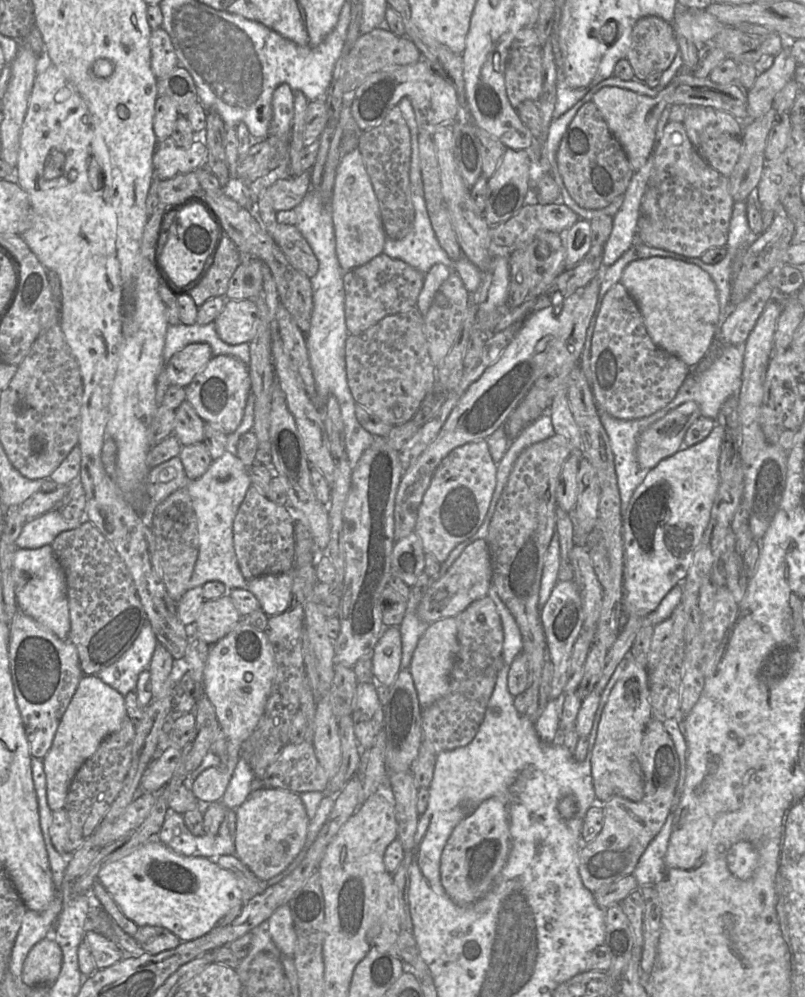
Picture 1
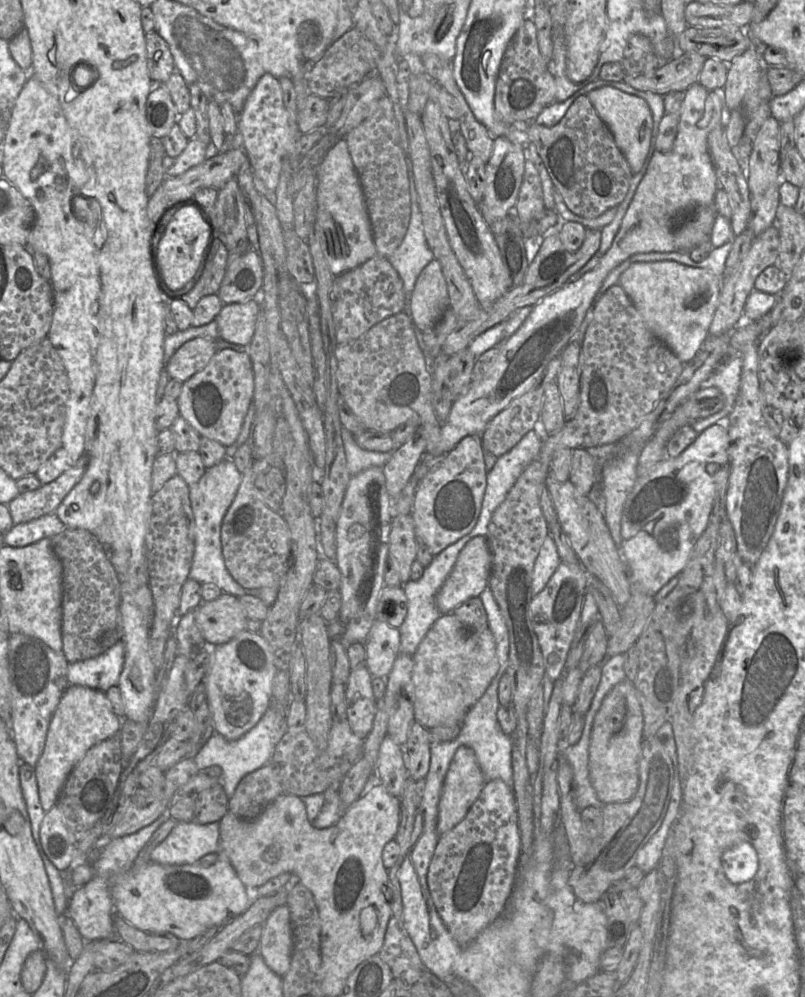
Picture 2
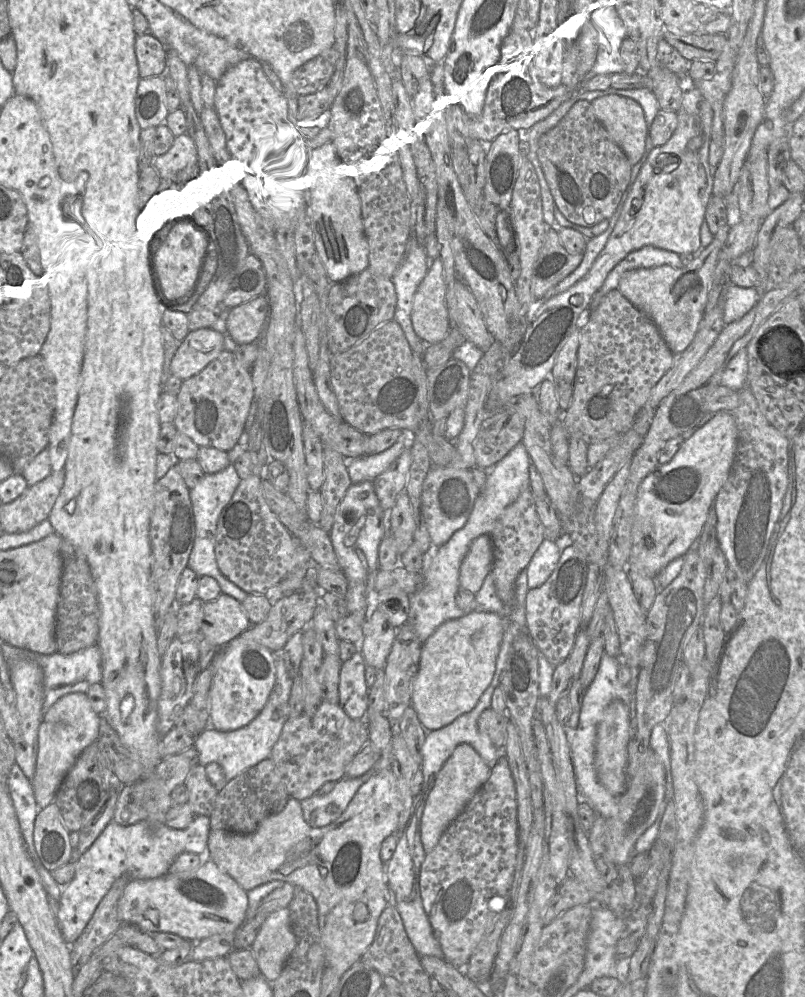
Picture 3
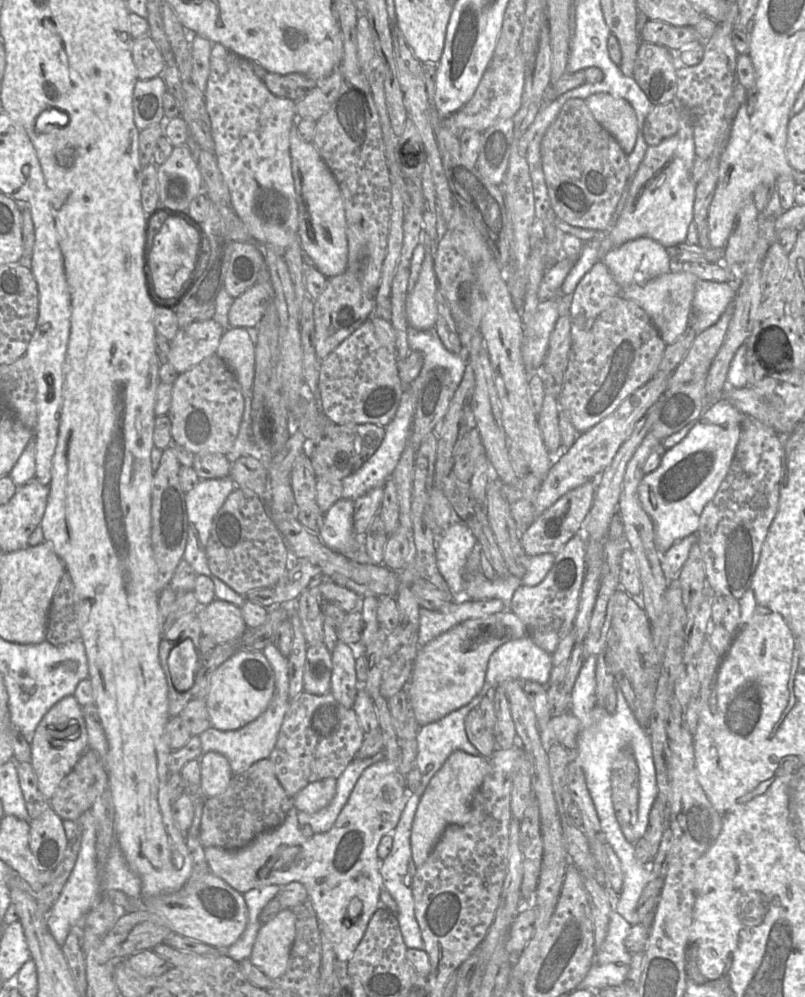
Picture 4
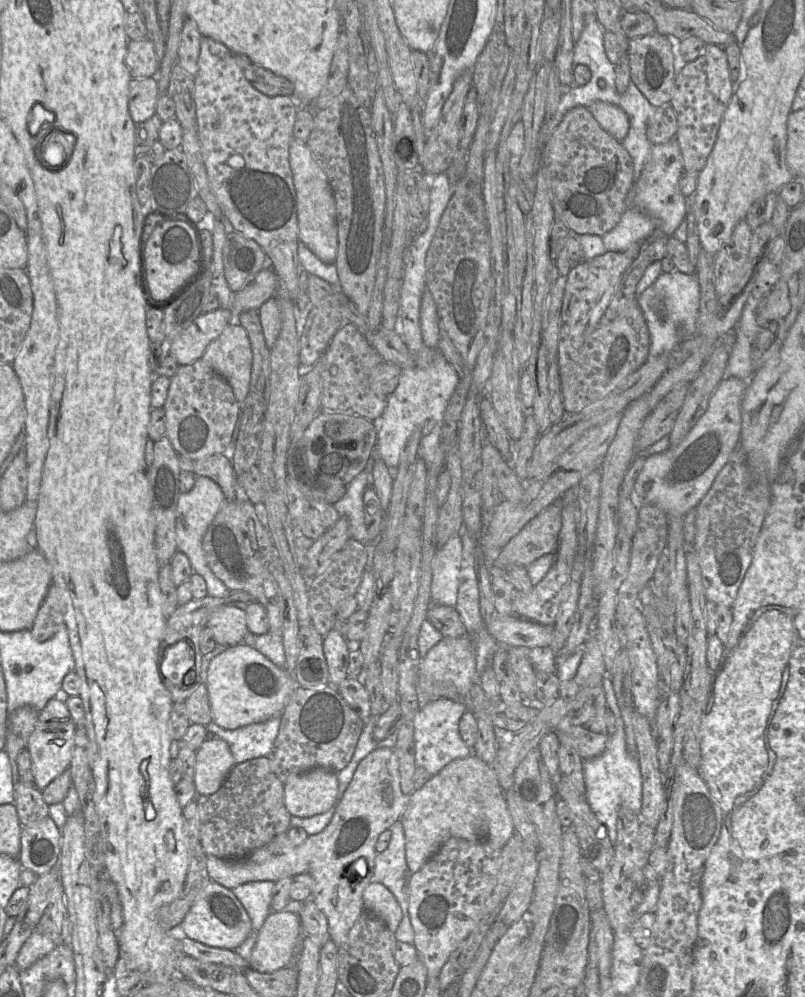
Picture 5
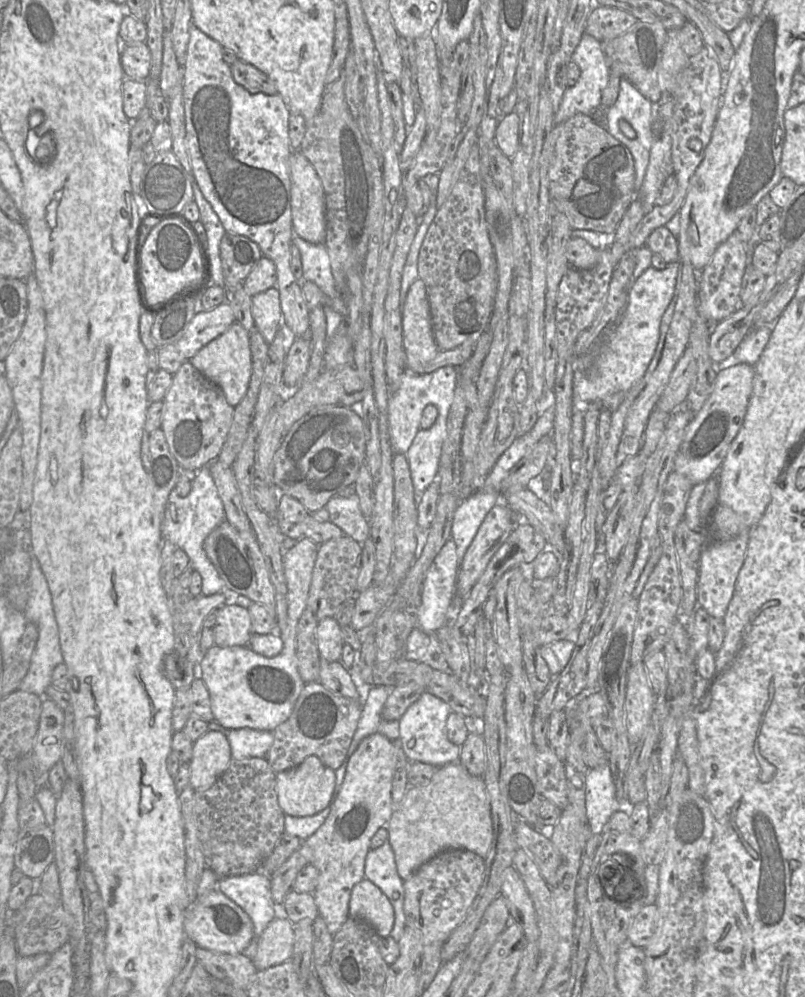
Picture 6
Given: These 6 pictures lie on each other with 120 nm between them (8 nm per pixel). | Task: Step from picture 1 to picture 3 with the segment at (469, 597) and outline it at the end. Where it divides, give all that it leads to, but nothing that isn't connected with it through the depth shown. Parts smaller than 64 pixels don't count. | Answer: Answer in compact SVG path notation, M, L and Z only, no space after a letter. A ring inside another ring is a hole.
M479 536L470 545L469 550L464 557L459 574L459 590L476 594L486 576L491 572L492 568L492 550L491 542L488 536Z

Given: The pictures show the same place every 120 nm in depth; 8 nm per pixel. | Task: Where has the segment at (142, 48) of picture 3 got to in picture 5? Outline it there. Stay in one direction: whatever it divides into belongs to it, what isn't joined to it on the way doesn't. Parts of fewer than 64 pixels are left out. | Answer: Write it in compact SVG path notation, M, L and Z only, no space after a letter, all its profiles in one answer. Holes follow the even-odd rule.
M147 37L141 40L129 40L125 63L132 78L149 78L159 69L154 43Z

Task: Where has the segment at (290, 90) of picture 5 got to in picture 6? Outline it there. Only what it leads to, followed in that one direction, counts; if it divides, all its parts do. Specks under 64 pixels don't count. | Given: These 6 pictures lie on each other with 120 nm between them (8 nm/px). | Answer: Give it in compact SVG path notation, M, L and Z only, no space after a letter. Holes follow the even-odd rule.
M238 59L230 65L230 69L235 82L250 93L277 94L273 80L252 64Z

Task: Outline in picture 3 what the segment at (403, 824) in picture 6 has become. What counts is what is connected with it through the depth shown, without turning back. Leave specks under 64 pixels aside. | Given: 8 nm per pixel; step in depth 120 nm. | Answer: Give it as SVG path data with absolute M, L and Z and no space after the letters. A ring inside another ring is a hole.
M463 743L454 749L437 776L435 784L427 797L422 814L420 834L426 853L434 849L448 826L488 780L490 771L491 768L469 744Z

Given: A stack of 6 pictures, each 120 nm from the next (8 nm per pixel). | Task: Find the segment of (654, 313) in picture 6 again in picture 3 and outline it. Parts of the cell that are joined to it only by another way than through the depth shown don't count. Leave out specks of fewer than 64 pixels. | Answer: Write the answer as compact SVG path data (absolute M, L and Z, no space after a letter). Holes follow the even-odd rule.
M728 284L723 290L723 319L725 324L731 324L746 315L760 300L758 288L744 288Z

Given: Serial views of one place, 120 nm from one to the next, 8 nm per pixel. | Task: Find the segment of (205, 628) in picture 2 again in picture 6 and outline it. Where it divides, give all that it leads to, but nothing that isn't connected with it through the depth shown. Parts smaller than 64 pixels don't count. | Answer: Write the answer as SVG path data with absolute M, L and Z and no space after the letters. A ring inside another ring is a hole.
M235 604L217 610L214 643L221 647L248 646L252 636L248 609Z

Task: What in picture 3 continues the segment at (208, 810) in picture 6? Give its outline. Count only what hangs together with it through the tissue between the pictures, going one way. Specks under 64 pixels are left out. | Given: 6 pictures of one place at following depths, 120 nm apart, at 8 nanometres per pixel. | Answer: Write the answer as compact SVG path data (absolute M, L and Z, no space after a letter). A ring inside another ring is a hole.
M267 758L228 781L218 792L209 816L210 829L251 834L267 816L283 810L289 797L283 778L272 759Z

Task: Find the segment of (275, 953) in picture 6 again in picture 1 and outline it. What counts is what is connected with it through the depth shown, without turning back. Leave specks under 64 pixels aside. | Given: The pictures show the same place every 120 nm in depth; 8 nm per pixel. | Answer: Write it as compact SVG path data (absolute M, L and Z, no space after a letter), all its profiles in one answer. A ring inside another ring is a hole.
M288 904L277 908L267 920L273 943L286 956L293 957L296 947L296 931Z

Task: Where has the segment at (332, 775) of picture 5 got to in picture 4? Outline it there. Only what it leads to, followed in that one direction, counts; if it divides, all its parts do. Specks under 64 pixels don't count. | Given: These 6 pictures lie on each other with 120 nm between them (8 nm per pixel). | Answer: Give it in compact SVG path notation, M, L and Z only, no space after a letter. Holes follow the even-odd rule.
M325 778L309 783L292 799L293 806L298 811L315 813L329 805L336 793L335 778Z

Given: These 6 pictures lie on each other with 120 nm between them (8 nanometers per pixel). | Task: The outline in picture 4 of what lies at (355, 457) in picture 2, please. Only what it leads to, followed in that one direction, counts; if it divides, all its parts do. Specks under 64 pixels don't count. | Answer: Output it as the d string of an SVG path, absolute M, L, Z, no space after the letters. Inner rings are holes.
M406 385L406 389L402 395L400 405L394 418L387 426L385 426L385 437L378 450L357 471L342 480L342 498L355 502L358 498L364 496L372 489L376 487L383 487L386 480L391 478L391 475L396 469L398 462L408 444L415 409L415 394L413 394L409 389L409 385Z

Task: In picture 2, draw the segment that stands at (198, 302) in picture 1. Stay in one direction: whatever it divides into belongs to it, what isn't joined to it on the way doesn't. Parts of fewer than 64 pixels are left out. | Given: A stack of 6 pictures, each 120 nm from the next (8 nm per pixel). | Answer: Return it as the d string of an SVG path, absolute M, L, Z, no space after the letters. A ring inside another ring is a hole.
M217 238L213 243L212 250L198 283L182 299L191 310L196 307L202 297L217 294L226 273L227 260L228 250L224 243Z

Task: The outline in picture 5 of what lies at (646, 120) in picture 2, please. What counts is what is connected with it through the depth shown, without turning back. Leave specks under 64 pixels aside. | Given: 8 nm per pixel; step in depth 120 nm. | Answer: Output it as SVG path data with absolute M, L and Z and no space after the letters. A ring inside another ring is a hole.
M595 101L588 107L600 126L622 142L629 131L629 117L619 106L605 101Z

